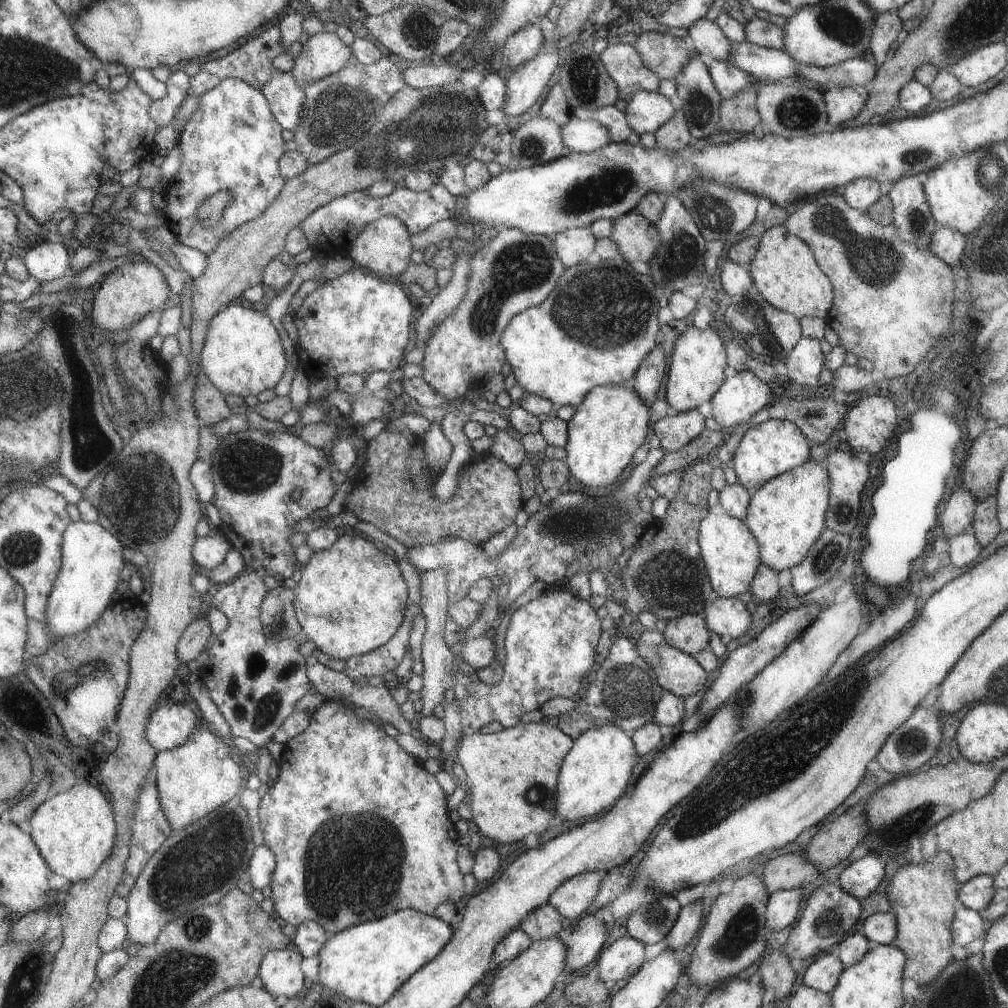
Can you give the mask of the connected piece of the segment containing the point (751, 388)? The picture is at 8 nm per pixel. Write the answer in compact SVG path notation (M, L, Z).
M742 370L722 382L710 400L711 416L728 433L768 407L770 402L772 392L768 383L756 378L752 372Z

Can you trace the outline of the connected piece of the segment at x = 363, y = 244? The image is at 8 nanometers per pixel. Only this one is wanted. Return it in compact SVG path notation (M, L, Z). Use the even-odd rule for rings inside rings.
M387 215L373 221L370 226L366 226L366 230L353 240L349 256L362 267L378 272L383 277L400 278L401 274L404 274L413 263L412 254L415 249L413 235L406 222L401 217Z

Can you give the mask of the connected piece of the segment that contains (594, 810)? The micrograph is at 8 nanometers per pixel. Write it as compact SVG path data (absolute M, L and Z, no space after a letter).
M653 720L635 731L622 730L612 722L587 730L579 736L562 761L556 784L554 823L592 818L610 808L630 787L632 769L639 756L652 752L663 735Z

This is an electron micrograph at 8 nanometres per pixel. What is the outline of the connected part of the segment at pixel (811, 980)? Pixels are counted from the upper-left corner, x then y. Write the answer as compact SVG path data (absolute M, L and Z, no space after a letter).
M828 953L825 956L816 958L814 962L806 965L806 972L804 972L804 985L810 988L816 988L820 992L826 992L830 994L838 980L840 980L840 974L844 972L845 966L835 958L835 955Z

